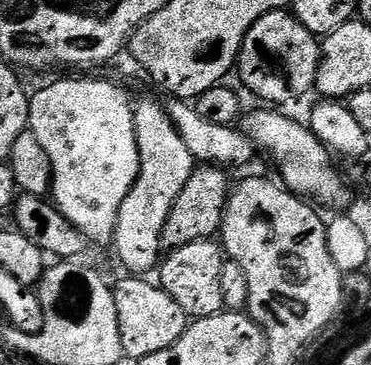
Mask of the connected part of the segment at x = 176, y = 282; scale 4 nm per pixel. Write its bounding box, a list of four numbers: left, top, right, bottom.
[160,239,224,320]

